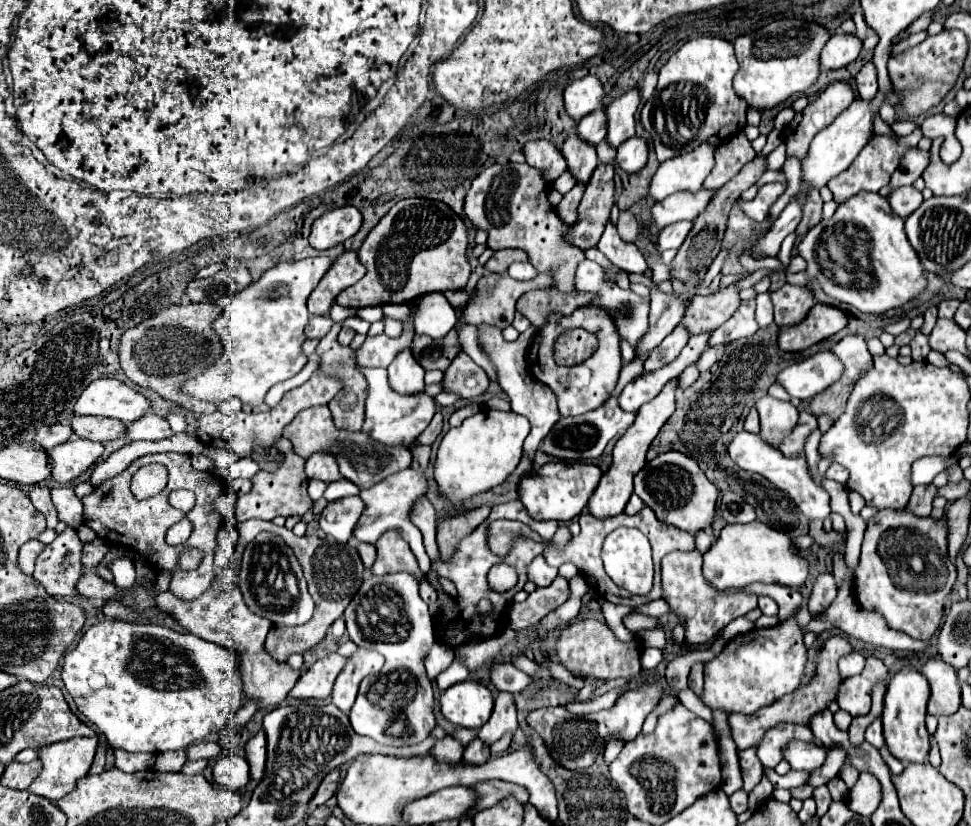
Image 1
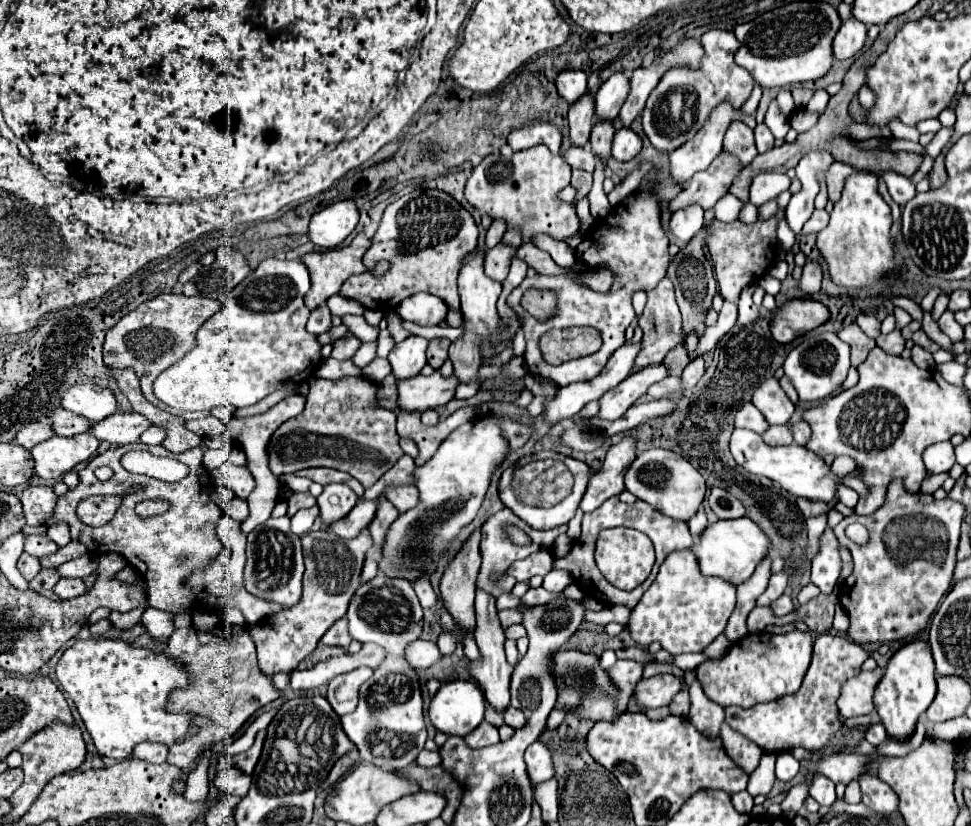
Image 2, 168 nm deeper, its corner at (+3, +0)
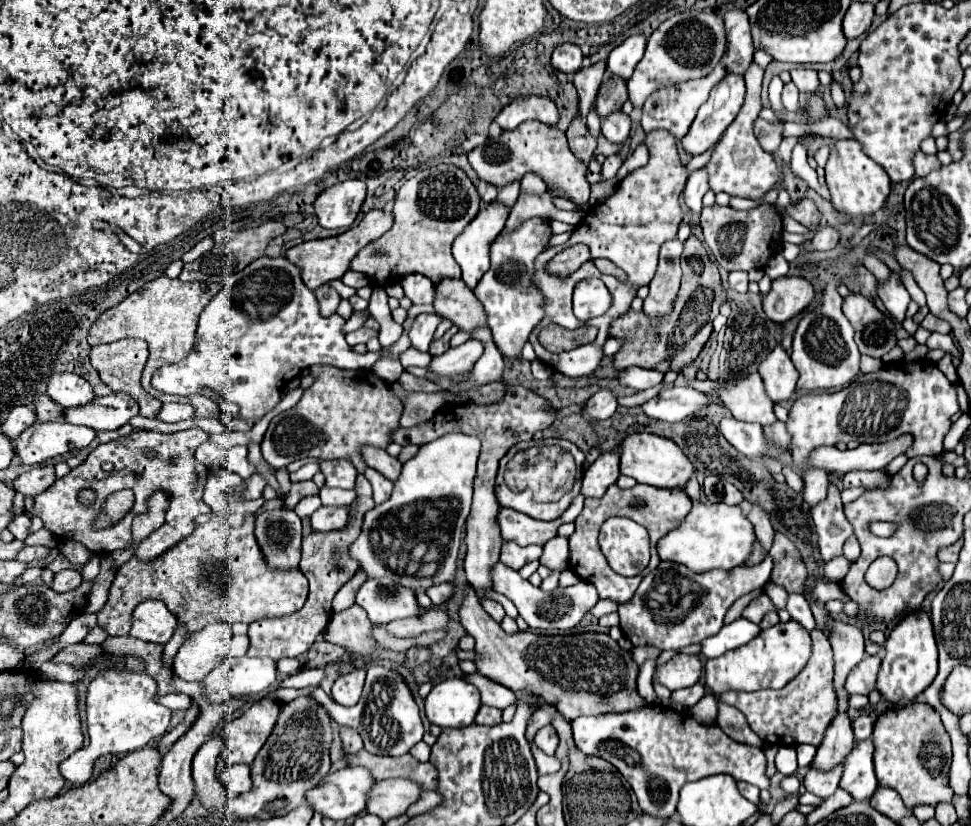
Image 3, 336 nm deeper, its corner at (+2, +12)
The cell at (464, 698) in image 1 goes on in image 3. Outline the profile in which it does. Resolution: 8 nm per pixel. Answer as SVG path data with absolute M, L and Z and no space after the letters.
M451 674L437 682L425 698L425 714L441 728L465 728L473 724L481 708L479 690L465 676Z

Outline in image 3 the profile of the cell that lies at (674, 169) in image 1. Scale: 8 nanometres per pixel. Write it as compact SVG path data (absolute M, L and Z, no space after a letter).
M729 74L721 80L713 90L709 100L701 106L689 134L681 138L681 144L689 156L697 156L707 152L725 132L725 128L737 116L745 96L745 82L743 76Z

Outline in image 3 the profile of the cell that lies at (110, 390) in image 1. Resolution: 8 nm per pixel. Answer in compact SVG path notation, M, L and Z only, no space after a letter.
M69 372L53 374L49 378L47 394L63 408L87 406L89 402L93 402L93 398L97 398L91 384L83 376L69 374Z

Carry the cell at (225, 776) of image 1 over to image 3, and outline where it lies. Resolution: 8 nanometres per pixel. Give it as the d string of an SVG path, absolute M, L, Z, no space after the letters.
M231 764L225 768L221 774L221 782L229 790L229 796L235 798L243 794L245 790L251 788L251 778L249 778L249 766L247 764Z

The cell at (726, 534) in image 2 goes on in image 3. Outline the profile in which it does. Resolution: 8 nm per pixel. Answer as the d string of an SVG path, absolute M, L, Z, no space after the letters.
M695 504L691 508L691 512L687 514L685 522L677 530L671 530L659 542L659 556L661 556L661 560L671 560L671 562L685 564L693 572L707 572L707 570L713 570L713 568L731 570L735 566L745 564L751 558L753 546L755 546L755 530L753 530L753 524L741 512L739 506L727 506L727 504Z

